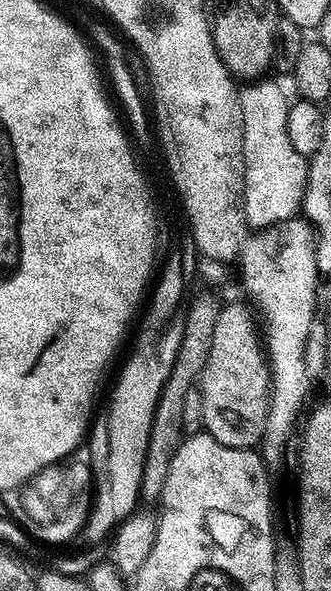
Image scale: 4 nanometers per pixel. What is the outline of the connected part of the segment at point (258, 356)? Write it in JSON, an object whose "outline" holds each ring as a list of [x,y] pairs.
{"outline":[[[225,303],[219,313],[219,321],[215,321],[215,337],[211,337],[211,353],[207,353],[207,365],[201,370],[199,380],[201,396],[203,397],[203,421],[205,422],[204,430],[211,437],[215,437],[215,441],[219,441],[228,447],[247,447],[256,448],[265,438],[265,432],[269,430],[269,400],[271,398],[271,364],[267,358],[266,348],[263,346],[263,335],[257,332],[257,323],[253,320],[253,315],[241,303]]]}

